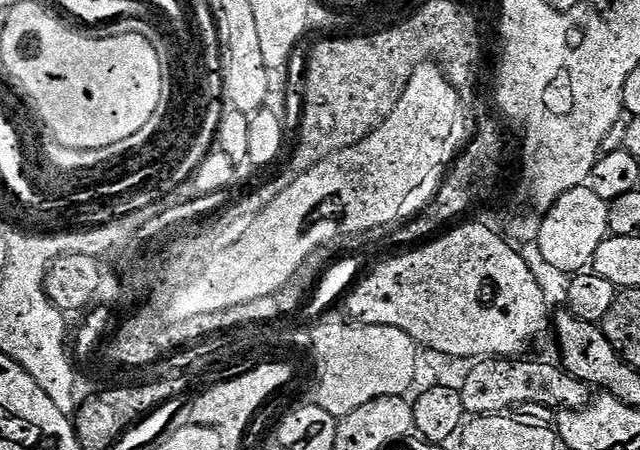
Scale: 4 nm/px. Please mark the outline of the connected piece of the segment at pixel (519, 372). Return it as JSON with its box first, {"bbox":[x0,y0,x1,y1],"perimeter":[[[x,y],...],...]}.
{"bbox":[461,356,593,416],"perimeter":[[[531,356],[485,358],[476,361],[461,391],[464,408],[471,416],[502,415],[525,404],[543,405],[548,412],[582,412],[593,401],[592,387],[586,382],[567,373],[562,365],[534,362]]]}

